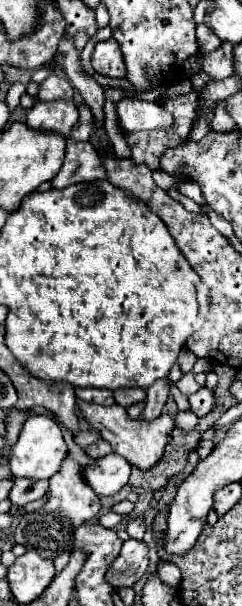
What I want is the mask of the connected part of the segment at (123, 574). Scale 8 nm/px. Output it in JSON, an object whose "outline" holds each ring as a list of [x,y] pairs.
{"outline":[[[126,540],[122,544],[120,554],[110,564],[106,572],[106,580],[112,588],[120,586],[134,586],[144,574],[148,566],[148,548],[144,542],[138,540]]]}

